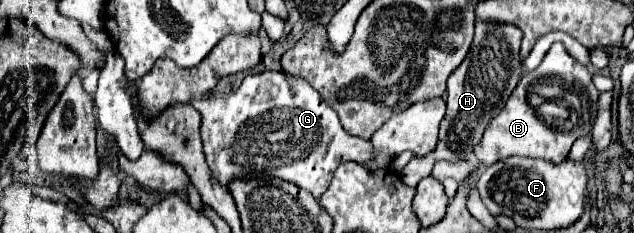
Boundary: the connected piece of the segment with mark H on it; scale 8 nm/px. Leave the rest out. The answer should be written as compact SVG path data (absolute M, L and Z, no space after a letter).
M481 22L475 24L475 40L471 44L471 50L463 64L449 76L447 80L447 114L441 120L439 140L435 150L423 158L413 158L401 172L401 178L405 184L415 186L421 178L425 178L433 164L437 160L447 162L459 162L461 160L461 144L447 142L449 136L455 140L455 136L461 134L461 126L487 126L503 108L509 94L515 90L519 78L521 78L521 62L519 62L519 46L521 46L521 32L519 28L511 24L493 24L493 22Z

